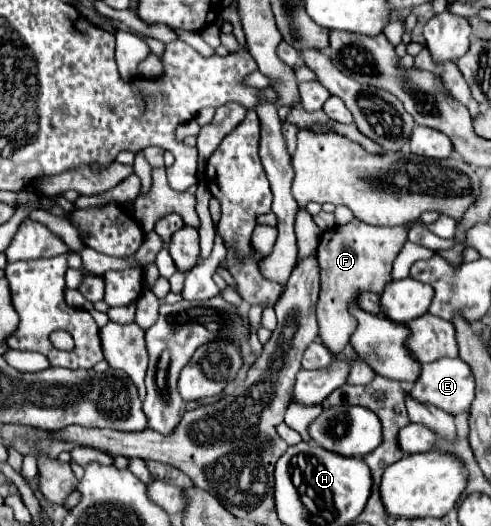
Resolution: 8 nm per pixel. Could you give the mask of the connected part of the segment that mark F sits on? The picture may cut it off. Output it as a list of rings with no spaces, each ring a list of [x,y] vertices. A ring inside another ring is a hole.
[[[359,219],[349,221],[347,225],[335,227],[321,235],[317,249],[317,261],[321,269],[321,293],[317,301],[317,323],[319,339],[331,351],[339,355],[349,345],[349,339],[357,327],[357,319],[349,313],[349,307],[357,303],[357,297],[363,291],[381,293],[385,285],[393,279],[391,265],[397,253],[407,241],[407,227],[377,227],[365,225]]]

